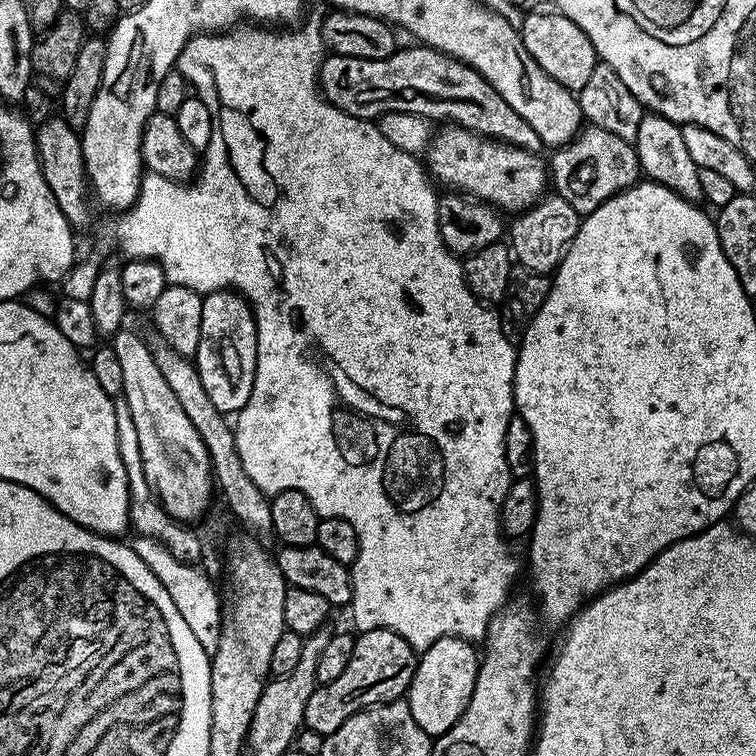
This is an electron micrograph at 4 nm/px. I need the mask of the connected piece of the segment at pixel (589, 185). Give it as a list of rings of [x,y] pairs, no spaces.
[[[581,127],[571,142],[555,149],[551,155],[550,184],[555,195],[570,202],[570,206],[581,214],[598,210],[602,202],[632,187],[642,176],[635,147],[629,141],[618,138],[618,134],[610,134],[610,130]]]

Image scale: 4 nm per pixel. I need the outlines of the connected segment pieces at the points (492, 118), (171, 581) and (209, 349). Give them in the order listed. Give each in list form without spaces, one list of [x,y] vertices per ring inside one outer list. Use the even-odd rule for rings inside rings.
[[[401,47],[394,55],[381,60],[335,54],[325,55],[325,60],[321,64],[319,61],[318,64],[318,87],[323,92],[324,99],[338,110],[356,116],[359,120],[375,121],[391,112],[418,114],[430,122],[444,120],[440,122],[447,122],[457,128],[477,132],[480,136],[488,136],[504,144],[513,144],[514,147],[527,152],[539,153],[541,151],[542,145],[538,134],[534,134],[530,125],[511,108],[510,102],[506,102],[506,98],[502,98],[502,94],[498,94],[498,90],[494,90],[494,86],[490,86],[490,82],[486,82],[486,78],[482,78],[482,74],[478,74],[476,68],[463,64],[462,61],[455,60],[436,48],[412,47],[416,48]]]
[[[137,535],[136,541],[131,541],[130,546],[146,566],[166,586],[166,594],[174,598],[174,606],[178,606],[178,614],[182,614],[182,619],[186,621],[186,626],[190,626],[194,638],[198,638],[202,650],[209,654],[216,651],[218,638],[220,637],[220,621],[222,619],[222,596],[212,584],[208,584],[208,576],[200,569],[200,566],[193,566],[191,563],[180,563],[178,558],[174,558],[168,549],[156,539],[149,536]]]
[[[209,292],[202,302],[202,338],[194,357],[196,373],[216,409],[225,414],[242,411],[256,377],[256,319],[239,292]]]

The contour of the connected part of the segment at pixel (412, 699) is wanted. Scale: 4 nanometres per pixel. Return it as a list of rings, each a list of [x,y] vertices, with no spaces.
[[[457,636],[438,638],[434,646],[419,653],[406,699],[410,714],[414,714],[414,722],[418,722],[418,726],[422,726],[428,736],[435,738],[446,734],[446,730],[450,730],[450,726],[454,726],[454,722],[462,718],[474,694],[474,682],[478,678],[479,669],[477,645],[471,640],[463,640]]]

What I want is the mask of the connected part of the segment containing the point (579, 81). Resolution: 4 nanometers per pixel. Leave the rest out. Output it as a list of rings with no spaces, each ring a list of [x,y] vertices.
[[[532,10],[523,17],[519,25],[520,37],[524,40],[526,50],[530,50],[530,58],[554,78],[562,86],[566,86],[570,91],[579,93],[582,86],[586,86],[590,74],[594,74],[594,66],[598,62],[598,57],[590,38],[570,18],[561,16],[555,10]]]

